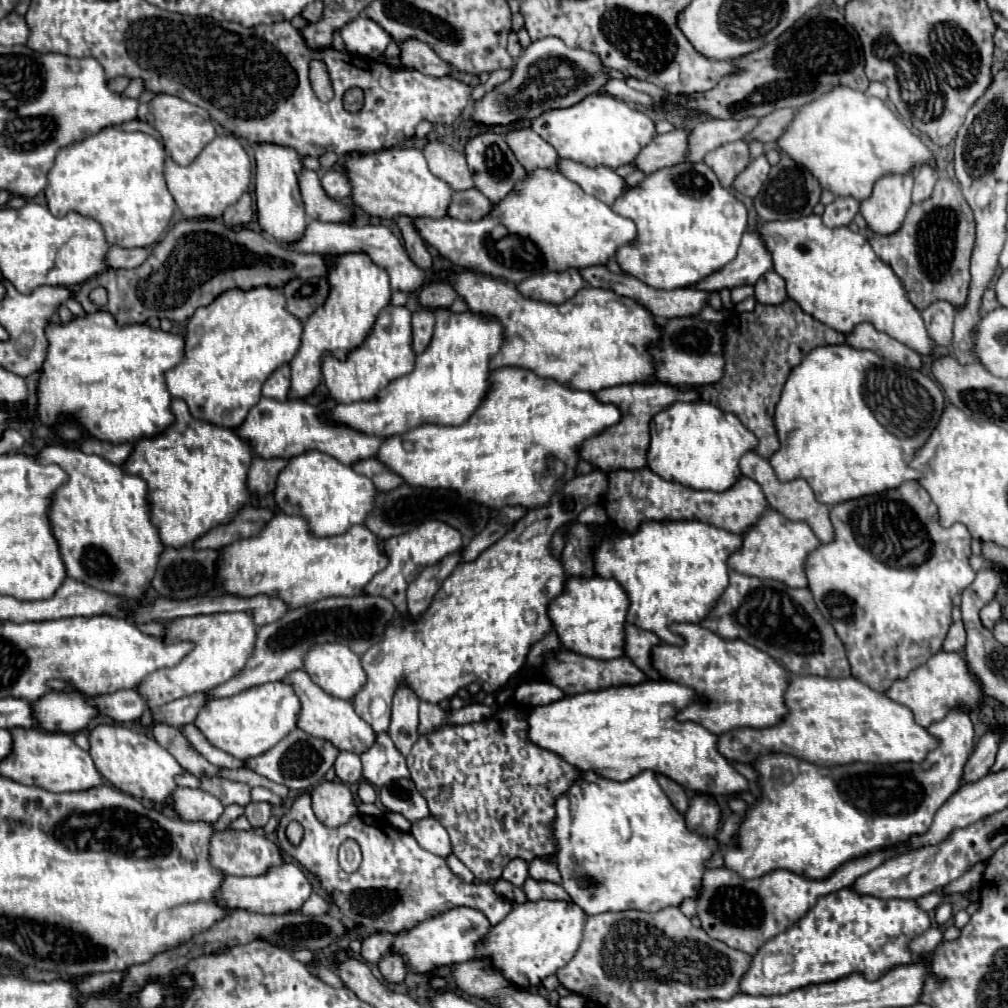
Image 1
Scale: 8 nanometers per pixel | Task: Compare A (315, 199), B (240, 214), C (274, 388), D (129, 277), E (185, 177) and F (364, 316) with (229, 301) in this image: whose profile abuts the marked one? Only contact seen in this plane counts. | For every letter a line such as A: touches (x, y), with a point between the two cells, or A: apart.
A: apart
B: apart
C: touches (270, 375)
D: touches (229, 289)
E: apart
F: touches (300, 343)

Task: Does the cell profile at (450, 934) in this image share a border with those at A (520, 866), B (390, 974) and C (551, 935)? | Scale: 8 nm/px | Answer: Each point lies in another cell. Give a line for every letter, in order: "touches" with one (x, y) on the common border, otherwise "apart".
A: apart
B: touches (403, 958)
C: touches (481, 941)

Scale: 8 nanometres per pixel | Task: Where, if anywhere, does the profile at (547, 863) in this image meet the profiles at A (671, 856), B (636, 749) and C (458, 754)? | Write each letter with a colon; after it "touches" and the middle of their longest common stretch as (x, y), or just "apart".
A: touches (558, 869)
B: apart
C: touches (540, 857)

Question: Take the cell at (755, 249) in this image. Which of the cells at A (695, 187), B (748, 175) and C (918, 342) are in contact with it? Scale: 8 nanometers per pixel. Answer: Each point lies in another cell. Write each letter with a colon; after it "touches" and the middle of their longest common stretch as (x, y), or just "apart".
A: touches (726, 264)
B: apart
C: touches (766, 247)

